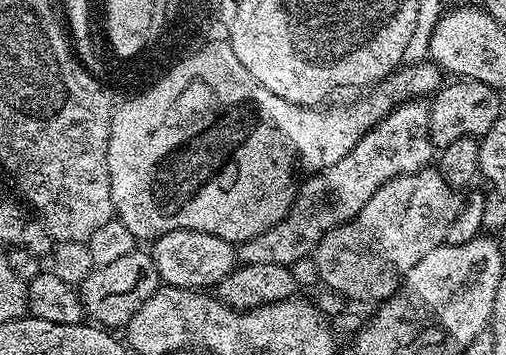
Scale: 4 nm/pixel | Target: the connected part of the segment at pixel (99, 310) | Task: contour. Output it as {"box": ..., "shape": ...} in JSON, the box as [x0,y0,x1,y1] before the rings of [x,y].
{"box":[77,250,161,330],"shape":[[[136,250],[125,254],[125,258],[112,262],[110,266],[95,267],[89,278],[77,285],[77,291],[83,315],[88,321],[108,330],[123,330],[126,329],[129,318],[133,318],[133,314],[137,314],[137,310],[141,310],[141,306],[145,306],[145,302],[153,298],[159,287],[161,281],[157,266],[153,266],[150,251]]]}

